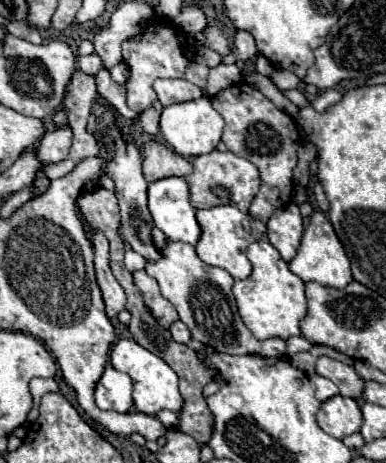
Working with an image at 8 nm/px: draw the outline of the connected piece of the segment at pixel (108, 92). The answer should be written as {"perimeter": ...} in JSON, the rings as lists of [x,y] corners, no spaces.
{"perimeter":[[[102,69],[95,76],[97,92],[113,105],[120,114],[126,118],[138,118],[139,113],[128,108],[126,99],[122,93],[126,93],[126,84],[120,84],[112,80],[108,70]]]}

